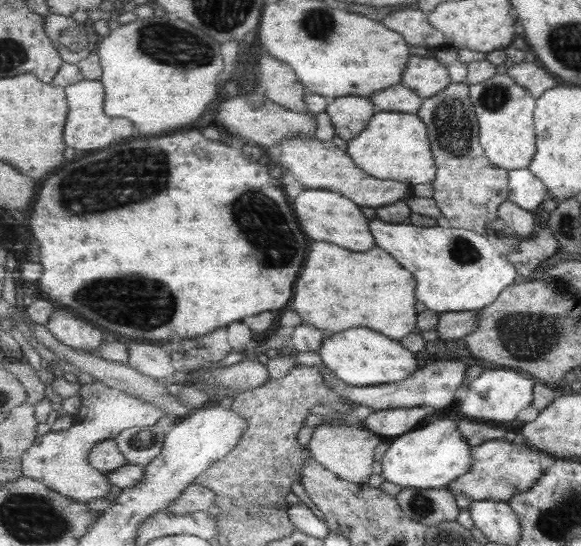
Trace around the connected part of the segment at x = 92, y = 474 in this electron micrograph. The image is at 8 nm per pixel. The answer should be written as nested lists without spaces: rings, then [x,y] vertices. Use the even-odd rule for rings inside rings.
[[[103,382],[83,384],[79,392],[81,410],[73,416],[69,429],[49,431],[37,437],[23,456],[23,477],[41,481],[56,492],[69,496],[76,502],[101,499],[112,488],[101,470],[91,464],[91,450],[102,441],[115,439],[123,430],[135,426],[154,426],[167,412],[154,402],[128,394],[116,387],[106,386]]]

